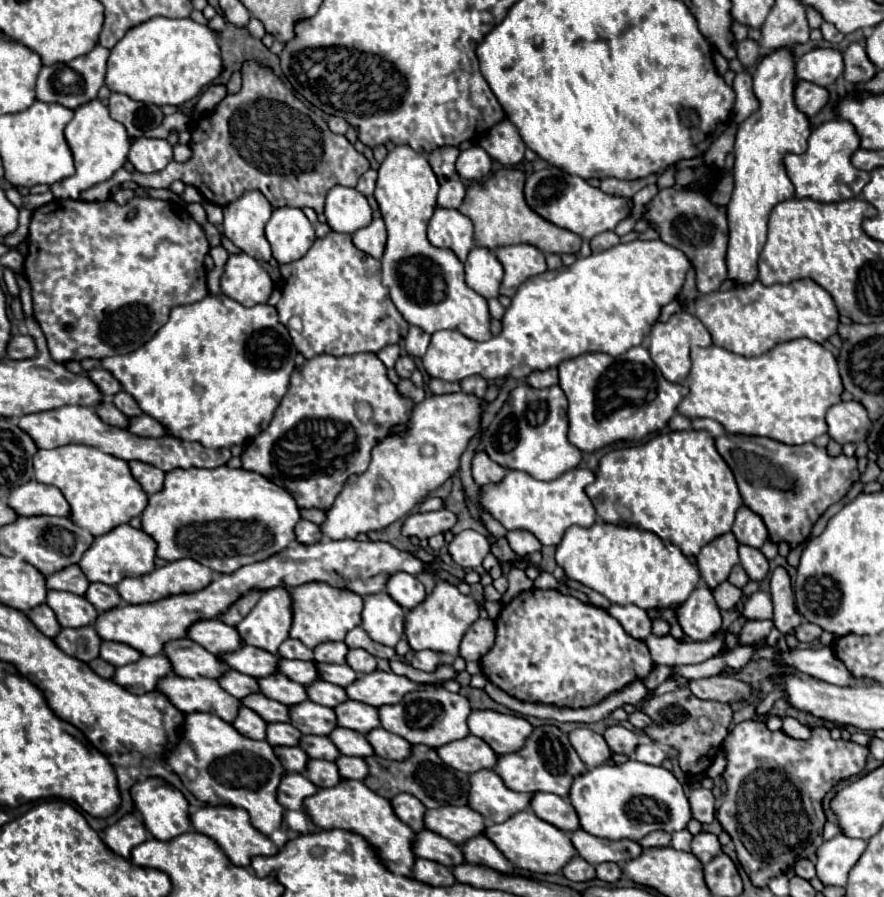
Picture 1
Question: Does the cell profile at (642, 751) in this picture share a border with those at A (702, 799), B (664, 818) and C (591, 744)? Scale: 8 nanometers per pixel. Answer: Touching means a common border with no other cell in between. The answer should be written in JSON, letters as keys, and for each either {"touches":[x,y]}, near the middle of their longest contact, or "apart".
{"A":"apart","B":{"touches":[646,763]},"C":"apart"}

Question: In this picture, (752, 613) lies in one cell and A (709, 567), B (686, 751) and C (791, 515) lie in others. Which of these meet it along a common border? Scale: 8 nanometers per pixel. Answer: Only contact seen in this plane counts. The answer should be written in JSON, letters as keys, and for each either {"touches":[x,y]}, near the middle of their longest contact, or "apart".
{"A":"apart","B":"apart","C":"apart"}

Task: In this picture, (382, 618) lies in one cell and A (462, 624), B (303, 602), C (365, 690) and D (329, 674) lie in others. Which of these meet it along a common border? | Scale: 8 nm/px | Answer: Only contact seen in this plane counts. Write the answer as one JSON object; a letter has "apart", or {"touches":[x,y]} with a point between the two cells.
{"A":{"touches":[404,622]},"B":{"touches":[362,610]},"C":"apart","D":"apart"}

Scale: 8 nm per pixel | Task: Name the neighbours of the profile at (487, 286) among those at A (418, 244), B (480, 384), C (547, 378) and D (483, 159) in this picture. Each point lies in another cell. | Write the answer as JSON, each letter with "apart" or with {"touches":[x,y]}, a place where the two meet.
{"A":{"touches":[469,286]},"B":"apart","C":"apart","D":"apart"}

